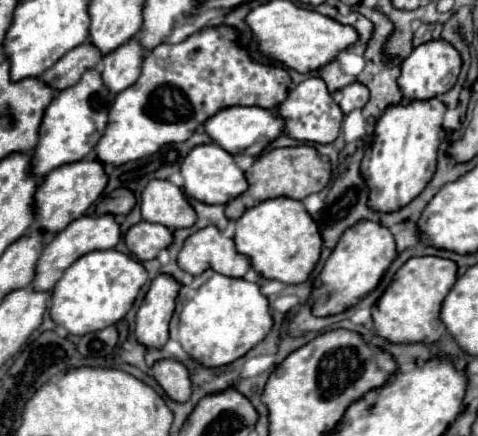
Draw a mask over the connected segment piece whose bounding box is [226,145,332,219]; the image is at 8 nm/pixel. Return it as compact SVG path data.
M296 145L296 147L284 147L284 149L272 149L260 157L248 171L248 191L236 197L226 205L226 217L228 219L240 219L242 213L266 199L274 197L292 197L292 199L306 199L312 193L322 191L332 175L332 165L324 159L320 159L318 151L310 145Z

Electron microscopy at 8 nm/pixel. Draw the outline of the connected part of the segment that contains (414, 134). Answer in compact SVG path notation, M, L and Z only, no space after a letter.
M438 99L402 101L388 107L376 123L376 137L362 159L362 177L370 189L368 205L378 211L398 211L428 185L436 171L438 147L446 137L442 119L446 105Z

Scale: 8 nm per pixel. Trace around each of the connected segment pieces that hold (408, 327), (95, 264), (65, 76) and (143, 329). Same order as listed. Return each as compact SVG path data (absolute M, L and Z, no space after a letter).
M426 255L408 259L394 275L394 281L372 309L374 329L380 337L394 343L434 343L446 333L440 319L442 301L448 295L458 275L458 265L452 259Z
M116 249L90 251L72 263L62 279L52 291L50 317L56 325L62 325L72 335L86 335L90 331L100 331L124 319L130 311L140 287L148 281L148 271L144 265L130 255Z
M82 43L74 47L74 51L68 51L54 67L50 67L50 71L42 75L42 79L50 83L56 91L62 91L78 83L82 73L86 69L96 67L102 61L102 57L104 55L102 51L98 51L98 47L90 47L90 43Z
M160 273L138 313L136 313L136 339L146 345L146 347L162 347L168 341L168 323L170 323L170 315L174 313L174 299L178 297L178 287L180 283L166 273Z

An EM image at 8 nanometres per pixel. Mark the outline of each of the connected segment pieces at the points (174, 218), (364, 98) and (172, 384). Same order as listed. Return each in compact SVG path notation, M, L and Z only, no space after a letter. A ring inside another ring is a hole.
M154 179L146 185L140 197L144 221L160 223L170 229L192 227L198 219L186 193L166 179Z
M352 83L348 87L342 89L342 101L340 101L340 109L344 115L348 115L354 109L362 109L368 103L368 89L362 83Z
M160 359L154 363L152 367L154 377L158 381L158 385L166 391L166 395L172 401L184 403L190 399L192 395L192 381L188 375L188 369L174 359Z

